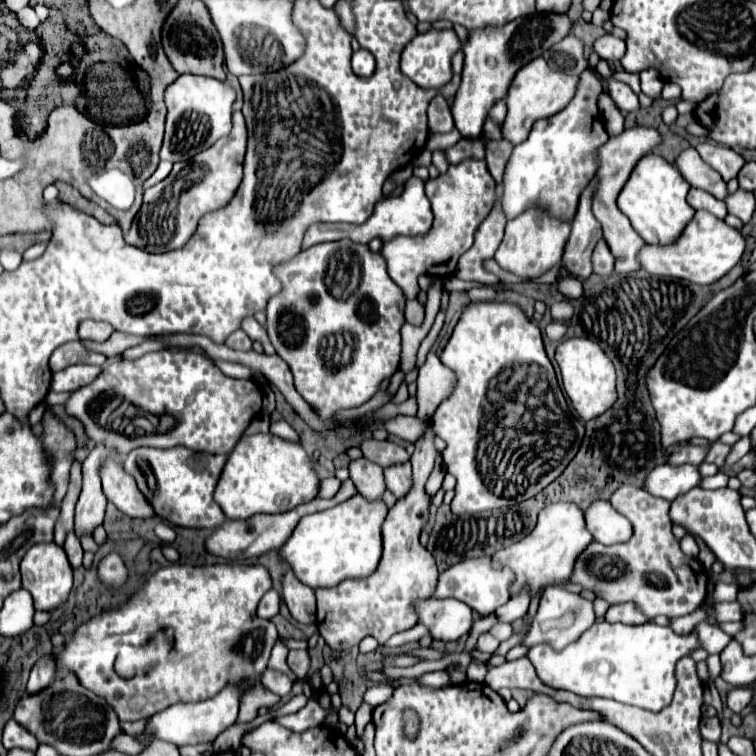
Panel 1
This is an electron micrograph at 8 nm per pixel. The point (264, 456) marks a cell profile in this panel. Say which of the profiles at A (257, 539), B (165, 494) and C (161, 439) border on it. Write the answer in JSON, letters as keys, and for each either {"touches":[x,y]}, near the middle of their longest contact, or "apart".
{"A":{"touches":[271,513]},"B":{"touches":[216,485]},"C":{"touches":[235,444]}}

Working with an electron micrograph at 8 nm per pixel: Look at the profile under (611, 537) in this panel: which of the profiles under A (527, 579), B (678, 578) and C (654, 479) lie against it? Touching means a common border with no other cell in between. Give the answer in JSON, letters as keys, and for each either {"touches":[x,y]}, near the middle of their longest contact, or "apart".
{"A":{"touches":[586,527]},"B":{"touches":[626,518]},"C":"apart"}

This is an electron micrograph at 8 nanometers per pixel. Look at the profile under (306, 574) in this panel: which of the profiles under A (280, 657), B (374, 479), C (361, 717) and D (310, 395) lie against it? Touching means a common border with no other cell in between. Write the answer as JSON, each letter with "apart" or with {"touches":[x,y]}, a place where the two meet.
{"A":"apart","B":{"touches":[367,498]},"C":"apart","D":"apart"}

